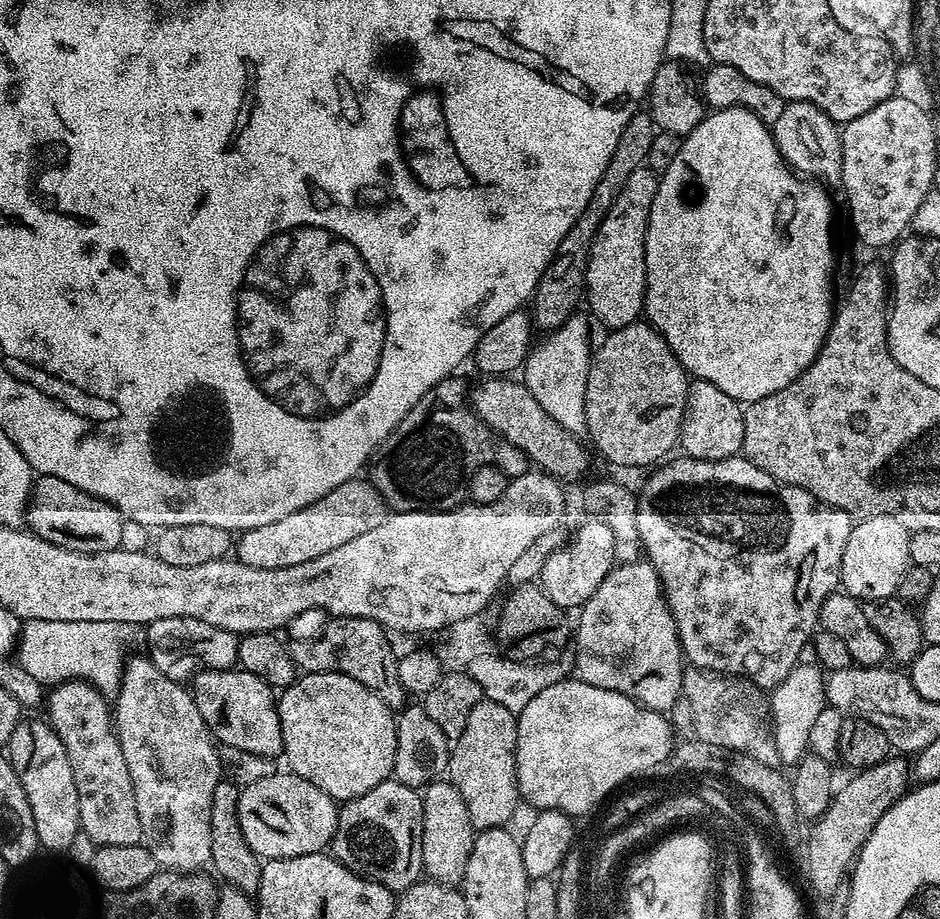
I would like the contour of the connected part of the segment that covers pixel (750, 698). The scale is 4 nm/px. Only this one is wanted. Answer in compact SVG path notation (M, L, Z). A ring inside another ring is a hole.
M690 666L683 674L681 695L694 724L695 739L734 754L744 754L764 768L781 765L777 744L772 740L772 702L765 689L744 677L717 676Z

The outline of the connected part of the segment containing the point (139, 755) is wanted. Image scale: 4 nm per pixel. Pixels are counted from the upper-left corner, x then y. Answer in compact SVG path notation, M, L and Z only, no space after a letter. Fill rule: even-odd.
M140 654L134 658L129 657L125 661L124 672L120 677L120 689L114 700L114 727L122 746L123 757L126 758L127 769L130 770L130 778L134 785L135 806L138 811L139 822L143 828L143 839L147 847L156 858L159 867L167 871L197 872L210 862L212 834L210 826L210 814L212 812L212 795L219 781L222 779L222 765L220 763L219 749L215 737L206 726L205 719L198 711L197 702L192 697L191 691L177 680L172 680L162 674L151 659Z

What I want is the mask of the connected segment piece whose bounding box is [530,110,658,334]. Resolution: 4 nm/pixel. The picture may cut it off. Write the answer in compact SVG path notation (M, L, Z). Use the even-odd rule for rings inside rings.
M638 110L626 122L622 130L622 138L618 138L618 146L614 146L614 154L610 154L610 162L606 162L606 171L602 173L602 178L598 178L598 186L594 186L594 194L590 194L590 202L586 202L586 210L570 226L570 231L566 233L566 238L562 238L562 243L558 245L558 250L554 258L546 266L542 278L536 287L536 295L530 304L530 315L532 323L537 329L541 328L541 333L553 332L555 328L560 328L577 311L576 303L581 303L584 296L584 275L588 259L592 253L592 243L596 237L596 231L602 226L610 206L622 194L622 186L630 179L630 174L634 170L645 167L648 155L650 154L650 142L654 142L658 129L647 110Z

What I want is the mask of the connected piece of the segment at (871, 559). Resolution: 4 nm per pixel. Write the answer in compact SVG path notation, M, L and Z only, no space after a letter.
M866 516L857 519L850 530L846 551L842 553L840 582L843 591L861 602L893 599L910 567L909 530L889 516Z

